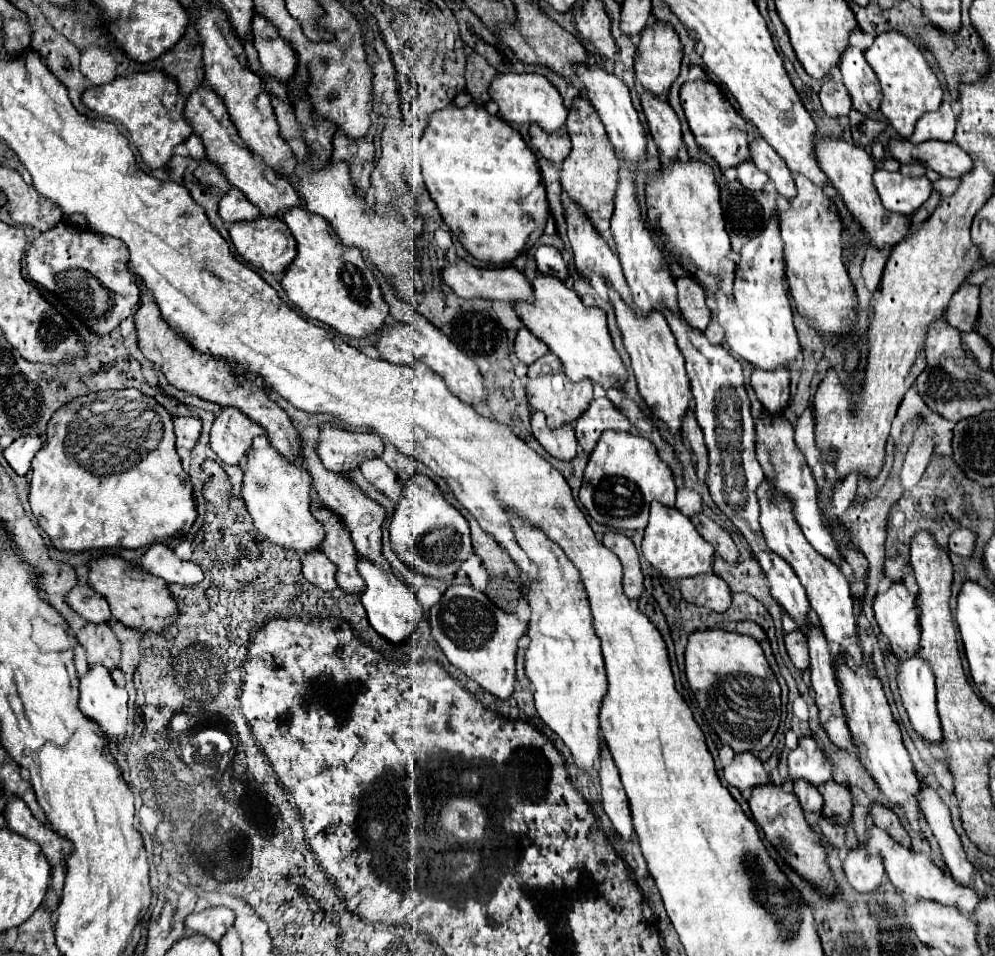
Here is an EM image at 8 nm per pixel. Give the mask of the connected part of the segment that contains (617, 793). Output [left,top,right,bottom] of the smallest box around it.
[599,747,635,843]

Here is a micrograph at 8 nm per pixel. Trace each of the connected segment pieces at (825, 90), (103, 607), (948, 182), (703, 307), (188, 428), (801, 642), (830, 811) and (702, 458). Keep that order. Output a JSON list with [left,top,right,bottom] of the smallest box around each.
[[819,79,851,117],[65,583,111,623],[933,177,959,197],[675,277,711,331],[175,417,201,449],[785,631,809,671],[819,781,851,825],[683,413,707,483]]

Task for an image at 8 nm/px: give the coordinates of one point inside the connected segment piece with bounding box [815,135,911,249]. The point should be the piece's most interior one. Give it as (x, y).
(849, 168)

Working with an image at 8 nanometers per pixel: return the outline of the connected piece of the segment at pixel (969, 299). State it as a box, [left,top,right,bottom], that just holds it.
[947,283,979,333]

